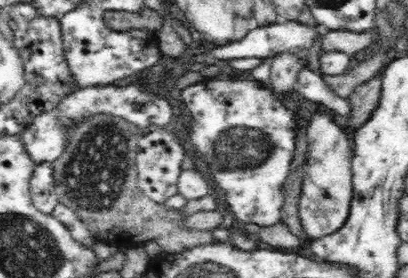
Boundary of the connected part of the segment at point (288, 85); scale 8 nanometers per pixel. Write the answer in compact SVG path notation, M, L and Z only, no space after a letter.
M281 53L270 59L270 82L267 84L278 96L293 94L297 73L304 67L299 55Z

